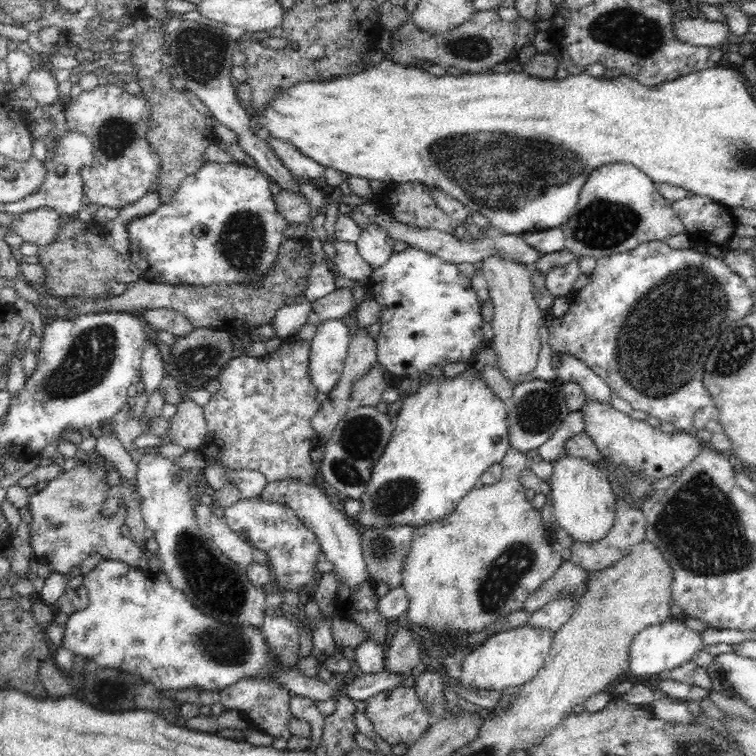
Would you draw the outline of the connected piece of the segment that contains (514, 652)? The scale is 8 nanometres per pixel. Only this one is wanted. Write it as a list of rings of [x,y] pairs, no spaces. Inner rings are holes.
[[[530,624],[489,636],[478,648],[464,657],[459,684],[465,688],[471,686],[494,691],[502,691],[510,686],[522,686],[542,668],[552,648],[553,636],[552,630],[542,630]]]

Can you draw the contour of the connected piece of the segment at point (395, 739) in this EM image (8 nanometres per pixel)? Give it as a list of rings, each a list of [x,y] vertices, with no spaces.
[[[399,686],[375,694],[366,700],[366,716],[370,720],[374,732],[386,740],[388,744],[414,744],[418,738],[426,734],[431,724],[427,720],[429,714],[426,706],[419,700],[414,686]]]

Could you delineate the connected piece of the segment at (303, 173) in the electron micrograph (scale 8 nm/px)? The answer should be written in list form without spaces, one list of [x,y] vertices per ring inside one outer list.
[[[267,132],[266,141],[270,145],[270,149],[278,155],[284,166],[290,170],[294,176],[298,176],[300,180],[311,180],[314,178],[322,178],[324,176],[324,167],[315,160],[304,156],[297,148],[291,146],[285,140],[278,140]]]

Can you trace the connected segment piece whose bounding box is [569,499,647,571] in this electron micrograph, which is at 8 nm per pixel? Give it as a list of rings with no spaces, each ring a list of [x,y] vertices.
[[[624,500],[615,501],[616,516],[610,532],[598,543],[574,542],[570,546],[570,561],[588,566],[591,571],[602,570],[622,559],[631,546],[646,538],[646,513]]]

